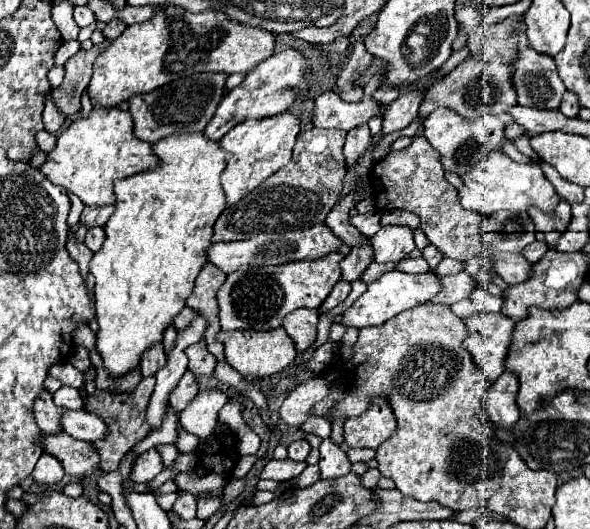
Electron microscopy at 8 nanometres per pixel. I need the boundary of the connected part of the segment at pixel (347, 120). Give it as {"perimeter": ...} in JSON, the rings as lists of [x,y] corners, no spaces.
{"perimeter":[[[321,94],[315,100],[315,116],[313,122],[317,128],[335,128],[335,130],[351,130],[355,126],[367,124],[373,116],[385,112],[385,106],[375,106],[371,96],[365,94],[363,102],[343,102],[337,94]]]}

